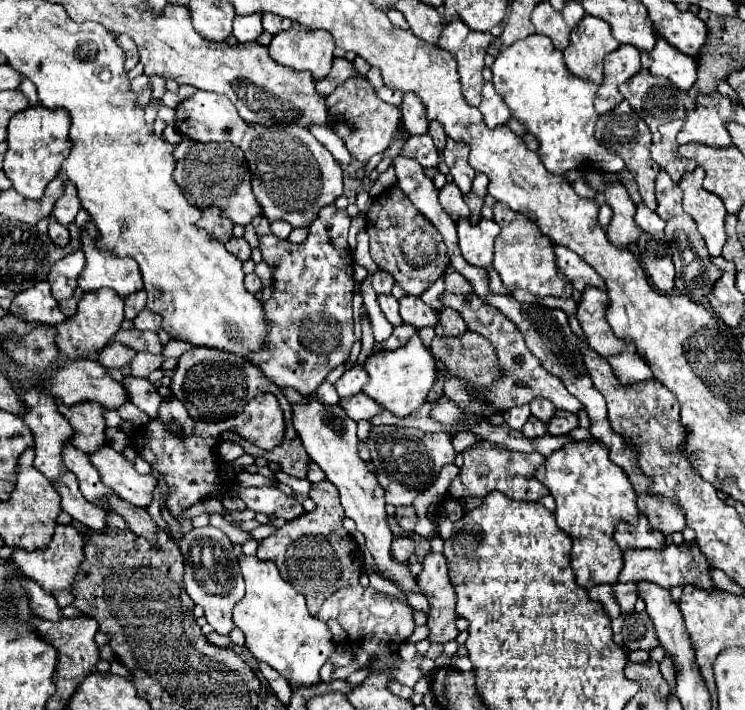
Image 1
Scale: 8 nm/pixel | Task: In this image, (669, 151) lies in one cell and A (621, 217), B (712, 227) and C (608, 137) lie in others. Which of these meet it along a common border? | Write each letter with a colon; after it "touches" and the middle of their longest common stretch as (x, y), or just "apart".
A: apart
B: touches (686, 172)
C: touches (652, 158)

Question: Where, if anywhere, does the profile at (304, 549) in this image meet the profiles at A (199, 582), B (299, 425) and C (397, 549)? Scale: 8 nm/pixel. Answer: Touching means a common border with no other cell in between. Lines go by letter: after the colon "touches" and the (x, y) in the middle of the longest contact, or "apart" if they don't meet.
A: apart
B: touches (337, 495)
C: apart

